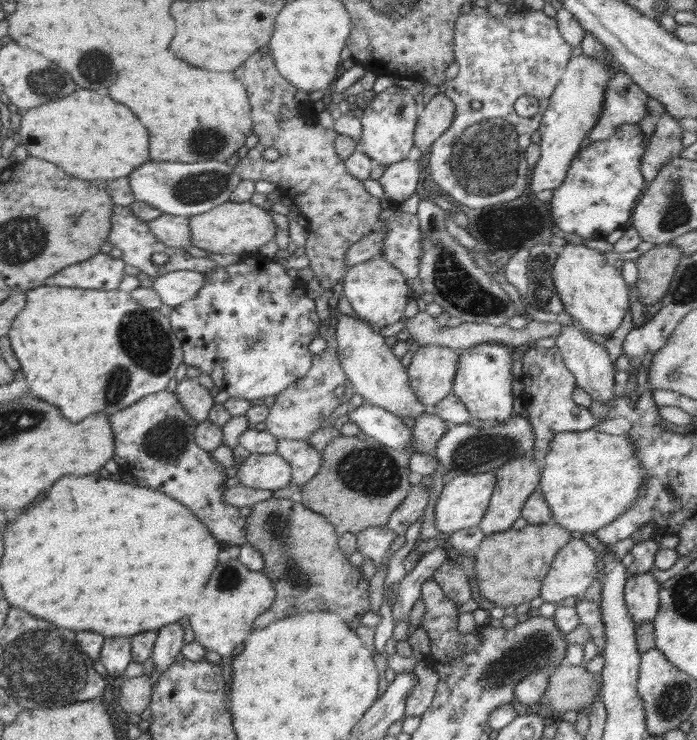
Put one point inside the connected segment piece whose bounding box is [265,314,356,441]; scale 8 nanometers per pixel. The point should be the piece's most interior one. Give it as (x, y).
(299, 411)

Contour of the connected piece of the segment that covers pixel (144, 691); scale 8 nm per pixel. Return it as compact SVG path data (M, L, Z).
M150 677L125 678L121 682L118 704L126 713L139 715L150 704L153 686Z

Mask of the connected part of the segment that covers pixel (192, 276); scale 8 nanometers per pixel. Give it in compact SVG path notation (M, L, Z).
M175 270L156 277L152 289L160 295L162 303L167 307L178 306L182 302L194 298L206 282L206 273L194 270Z

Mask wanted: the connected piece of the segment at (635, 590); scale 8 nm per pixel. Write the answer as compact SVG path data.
M650 572L627 576L624 598L630 616L635 624L654 622L660 606L661 583Z

